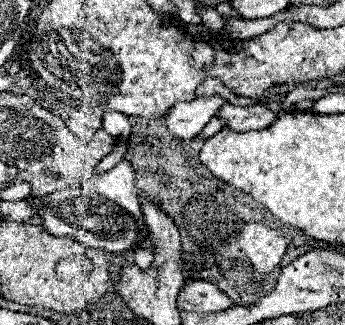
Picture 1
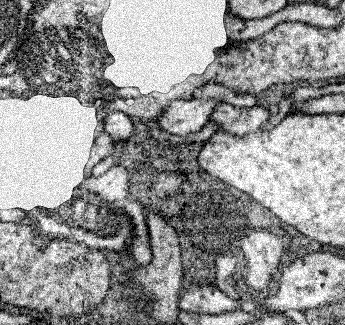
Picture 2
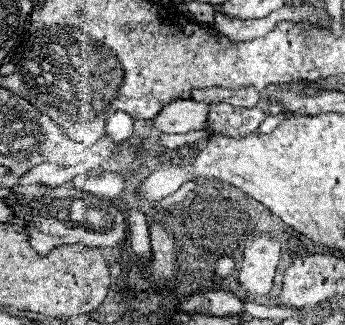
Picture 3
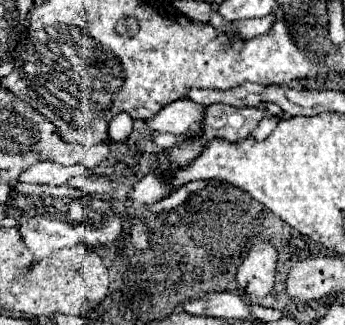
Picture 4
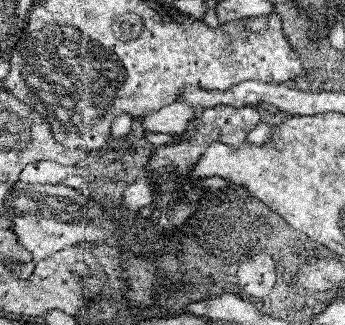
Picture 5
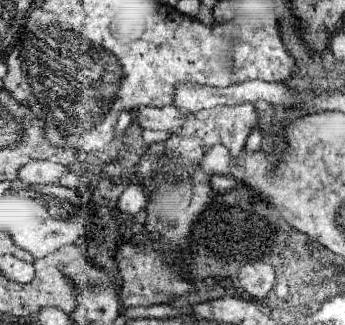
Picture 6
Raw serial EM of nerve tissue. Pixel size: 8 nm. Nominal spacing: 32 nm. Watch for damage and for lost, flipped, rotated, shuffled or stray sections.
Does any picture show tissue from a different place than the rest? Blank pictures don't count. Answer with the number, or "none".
none

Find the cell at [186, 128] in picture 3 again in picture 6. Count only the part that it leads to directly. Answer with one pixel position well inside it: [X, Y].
[170, 120]

